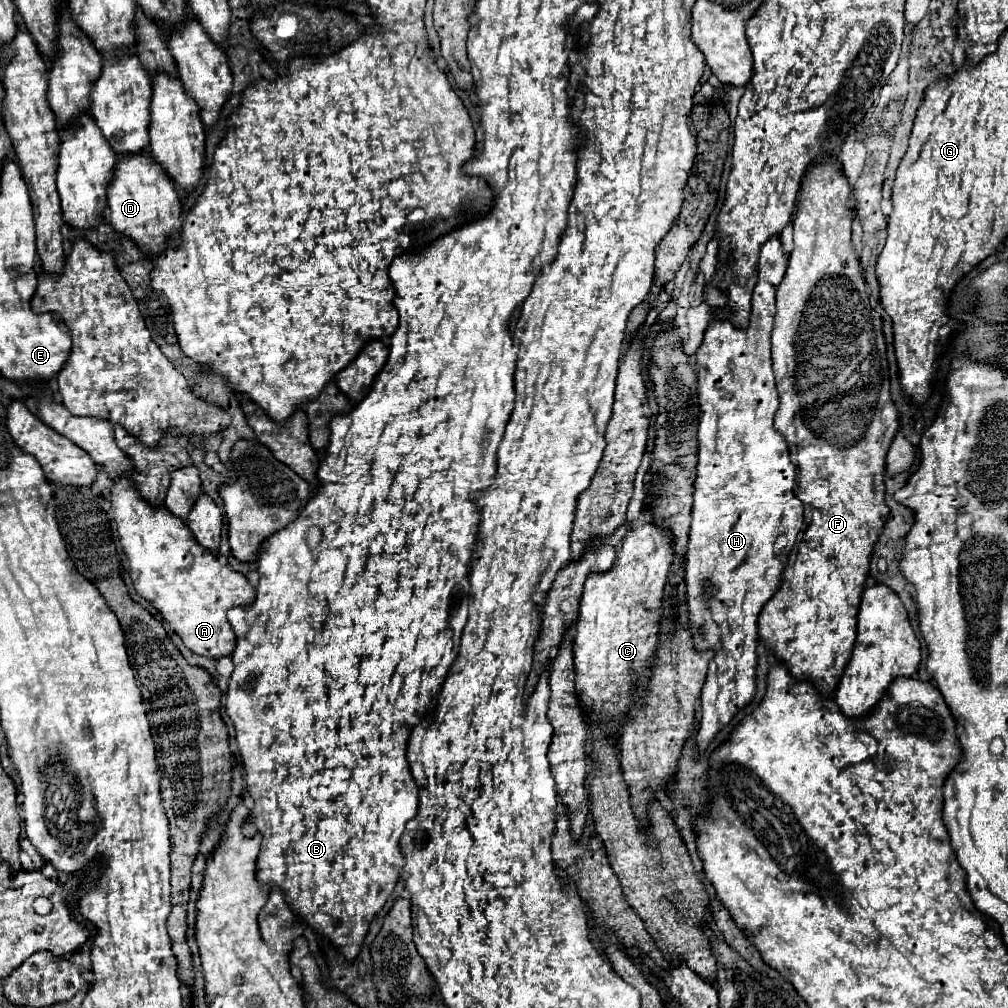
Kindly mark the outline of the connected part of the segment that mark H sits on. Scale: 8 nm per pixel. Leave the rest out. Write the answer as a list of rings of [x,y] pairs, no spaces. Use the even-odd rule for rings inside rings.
[[[780,238],[768,240],[760,252],[758,282],[752,296],[748,330],[738,330],[728,320],[710,318],[704,342],[696,352],[698,402],[702,418],[698,426],[698,476],[694,484],[694,508],[684,582],[694,648],[698,648],[698,652],[716,652],[714,660],[710,660],[706,688],[702,690],[702,720],[696,734],[696,744],[700,752],[706,752],[714,736],[736,716],[740,708],[750,704],[756,694],[756,620],[762,606],[776,594],[786,566],[786,558],[778,558],[774,554],[774,542],[782,534],[788,536],[790,542],[796,540],[798,532],[804,526],[802,502],[794,494],[796,466],[790,462],[790,452],[784,436],[774,428],[778,392],[770,358],[770,334],[776,314],[776,288],[782,282],[786,268],[788,258],[782,254]]]

